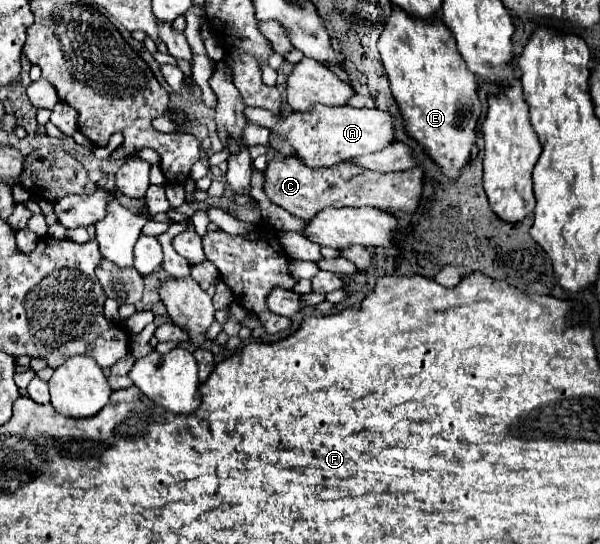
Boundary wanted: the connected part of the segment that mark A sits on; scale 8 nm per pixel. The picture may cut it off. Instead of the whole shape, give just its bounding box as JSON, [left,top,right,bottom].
[243,105,393,167]

